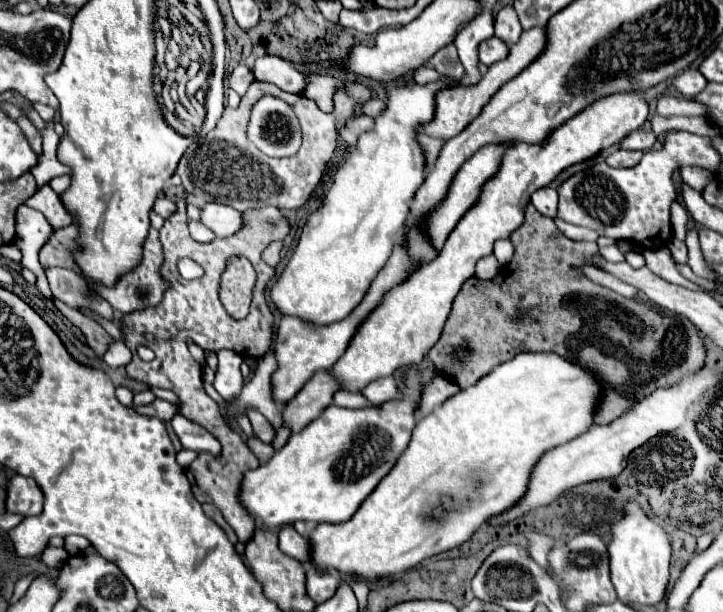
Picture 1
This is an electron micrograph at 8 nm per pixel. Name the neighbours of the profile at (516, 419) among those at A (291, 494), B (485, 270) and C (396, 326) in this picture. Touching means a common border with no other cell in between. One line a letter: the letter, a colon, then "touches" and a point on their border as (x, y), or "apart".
A: touches (376, 485)
B: apart
C: apart

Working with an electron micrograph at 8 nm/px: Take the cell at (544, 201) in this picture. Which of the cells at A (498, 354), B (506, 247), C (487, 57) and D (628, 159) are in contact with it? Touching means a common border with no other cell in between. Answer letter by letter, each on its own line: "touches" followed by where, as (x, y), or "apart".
A: touches (540, 212)
B: apart
C: apart
D: apart

